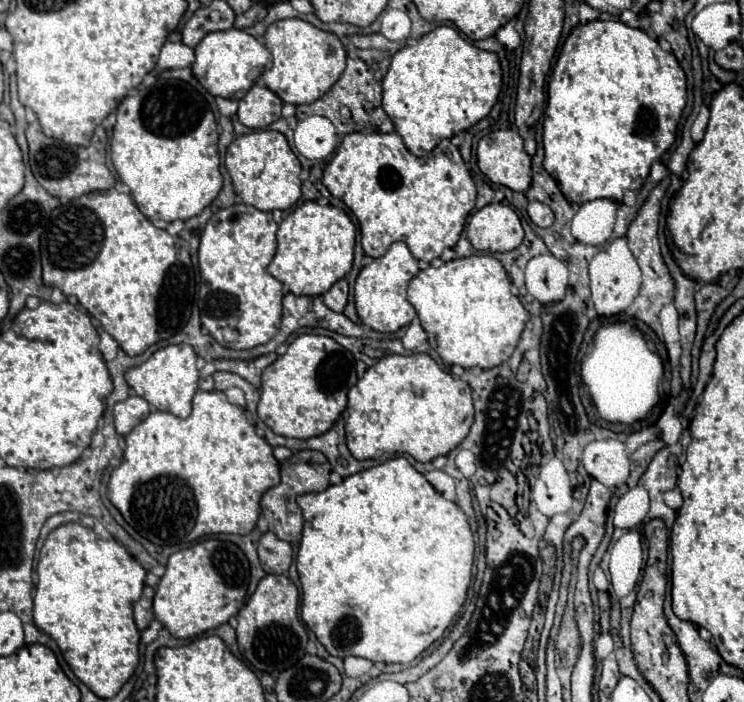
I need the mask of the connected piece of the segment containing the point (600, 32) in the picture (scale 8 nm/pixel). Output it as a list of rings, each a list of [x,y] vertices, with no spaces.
[[[593,20],[577,24],[561,46],[551,88],[547,84],[547,108],[543,118],[545,170],[557,180],[571,202],[611,198],[621,202],[625,190],[639,190],[651,164],[675,142],[677,122],[685,108],[685,72],[671,52],[663,52],[655,38],[619,20]]]

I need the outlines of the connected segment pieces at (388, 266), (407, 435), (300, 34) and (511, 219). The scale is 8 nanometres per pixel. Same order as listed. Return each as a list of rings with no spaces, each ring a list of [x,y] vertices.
[[[393,242],[385,256],[365,266],[354,285],[354,300],[359,320],[377,332],[397,332],[415,318],[415,308],[407,300],[407,286],[419,272],[419,264],[405,242]]]
[[[421,352],[381,358],[367,368],[347,396],[347,448],[357,460],[381,454],[411,454],[417,462],[431,462],[457,448],[473,424],[469,384],[443,372],[429,354]]]
[[[299,18],[273,22],[265,32],[265,46],[273,54],[273,66],[261,76],[261,80],[289,104],[311,104],[321,98],[345,70],[347,54],[341,40],[333,32],[325,32]]]
[[[493,202],[469,218],[467,236],[477,250],[507,252],[523,242],[523,228],[509,203]]]

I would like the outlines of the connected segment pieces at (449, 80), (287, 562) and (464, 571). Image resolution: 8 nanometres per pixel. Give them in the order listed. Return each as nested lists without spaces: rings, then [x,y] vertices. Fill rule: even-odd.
[[[437,26],[429,34],[421,36],[417,42],[401,48],[389,66],[387,76],[383,78],[383,110],[391,118],[395,132],[403,138],[409,152],[415,156],[431,152],[439,140],[453,138],[455,134],[470,129],[481,118],[489,114],[501,90],[501,64],[497,54],[479,50],[469,44],[459,32],[451,26]]]
[[[265,532],[259,540],[259,560],[267,574],[285,574],[291,566],[291,546],[279,540],[273,532]]]
[[[393,458],[379,466],[373,466],[369,470],[357,472],[349,478],[345,478],[337,486],[329,486],[323,492],[315,494],[303,494],[297,498],[299,508],[303,510],[305,526],[303,526],[303,538],[297,552],[297,571],[302,587],[300,618],[309,630],[315,632],[317,640],[327,648],[331,656],[343,658],[343,656],[359,656],[367,658],[371,662],[401,662],[409,664],[413,662],[423,650],[427,650],[435,640],[443,636],[455,614],[459,612],[461,604],[465,602],[467,588],[471,584],[471,568],[474,562],[474,537],[467,524],[465,512],[455,502],[445,500],[427,480],[421,472],[417,472],[405,458]]]

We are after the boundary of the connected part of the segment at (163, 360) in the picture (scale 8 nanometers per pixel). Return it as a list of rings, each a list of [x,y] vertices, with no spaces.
[[[171,344],[157,350],[147,362],[129,368],[125,372],[125,380],[137,392],[137,396],[147,400],[153,408],[161,412],[169,410],[179,418],[187,418],[191,414],[191,400],[199,384],[199,370],[195,362],[197,362],[197,354],[189,344]]]

